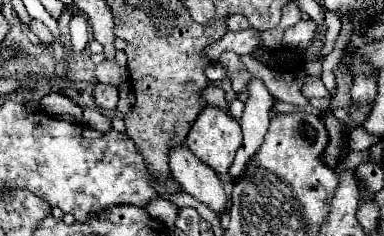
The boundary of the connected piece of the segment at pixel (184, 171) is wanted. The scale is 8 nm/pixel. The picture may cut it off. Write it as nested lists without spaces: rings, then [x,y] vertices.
[[[176,146],[170,152],[170,170],[172,178],[180,182],[182,190],[206,204],[212,212],[222,216],[226,212],[228,196],[218,174],[212,168],[206,168],[186,146]]]

